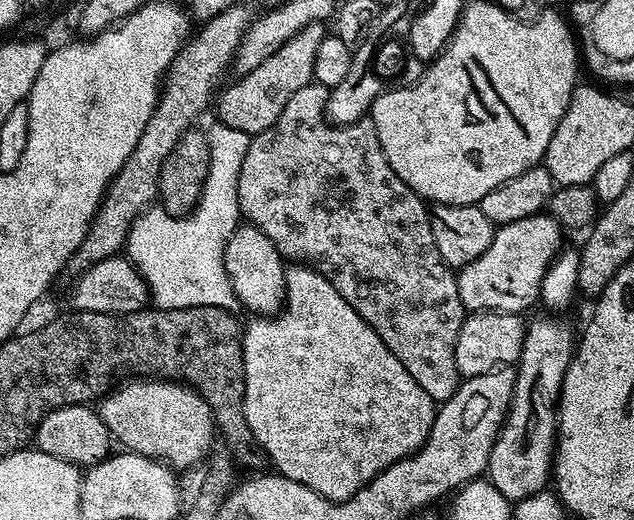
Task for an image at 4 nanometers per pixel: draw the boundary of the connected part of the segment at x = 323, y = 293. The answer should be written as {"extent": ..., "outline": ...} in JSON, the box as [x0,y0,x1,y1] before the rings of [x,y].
{"extent":[242,265,436,503],"outline":[[[305,265],[287,266],[286,297],[281,311],[277,315],[254,317],[251,320],[250,324],[245,324],[242,332],[244,417],[248,421],[248,429],[255,444],[261,448],[269,462],[270,459],[274,462],[273,470],[277,474],[288,477],[292,481],[300,481],[300,485],[308,485],[308,489],[320,493],[320,497],[339,503],[352,497],[361,487],[367,487],[380,472],[391,467],[396,461],[407,459],[408,456],[422,448],[432,429],[436,410],[434,400],[428,397],[428,393],[424,393],[424,389],[420,389],[420,385],[416,385],[412,373],[408,373],[408,369],[404,369],[404,365],[396,361],[388,345],[380,341],[380,337],[364,321],[364,317],[360,317],[360,313],[356,313],[356,309],[352,309],[352,305],[348,305],[348,301],[344,301],[340,293],[336,293],[333,285],[320,272]]]}

